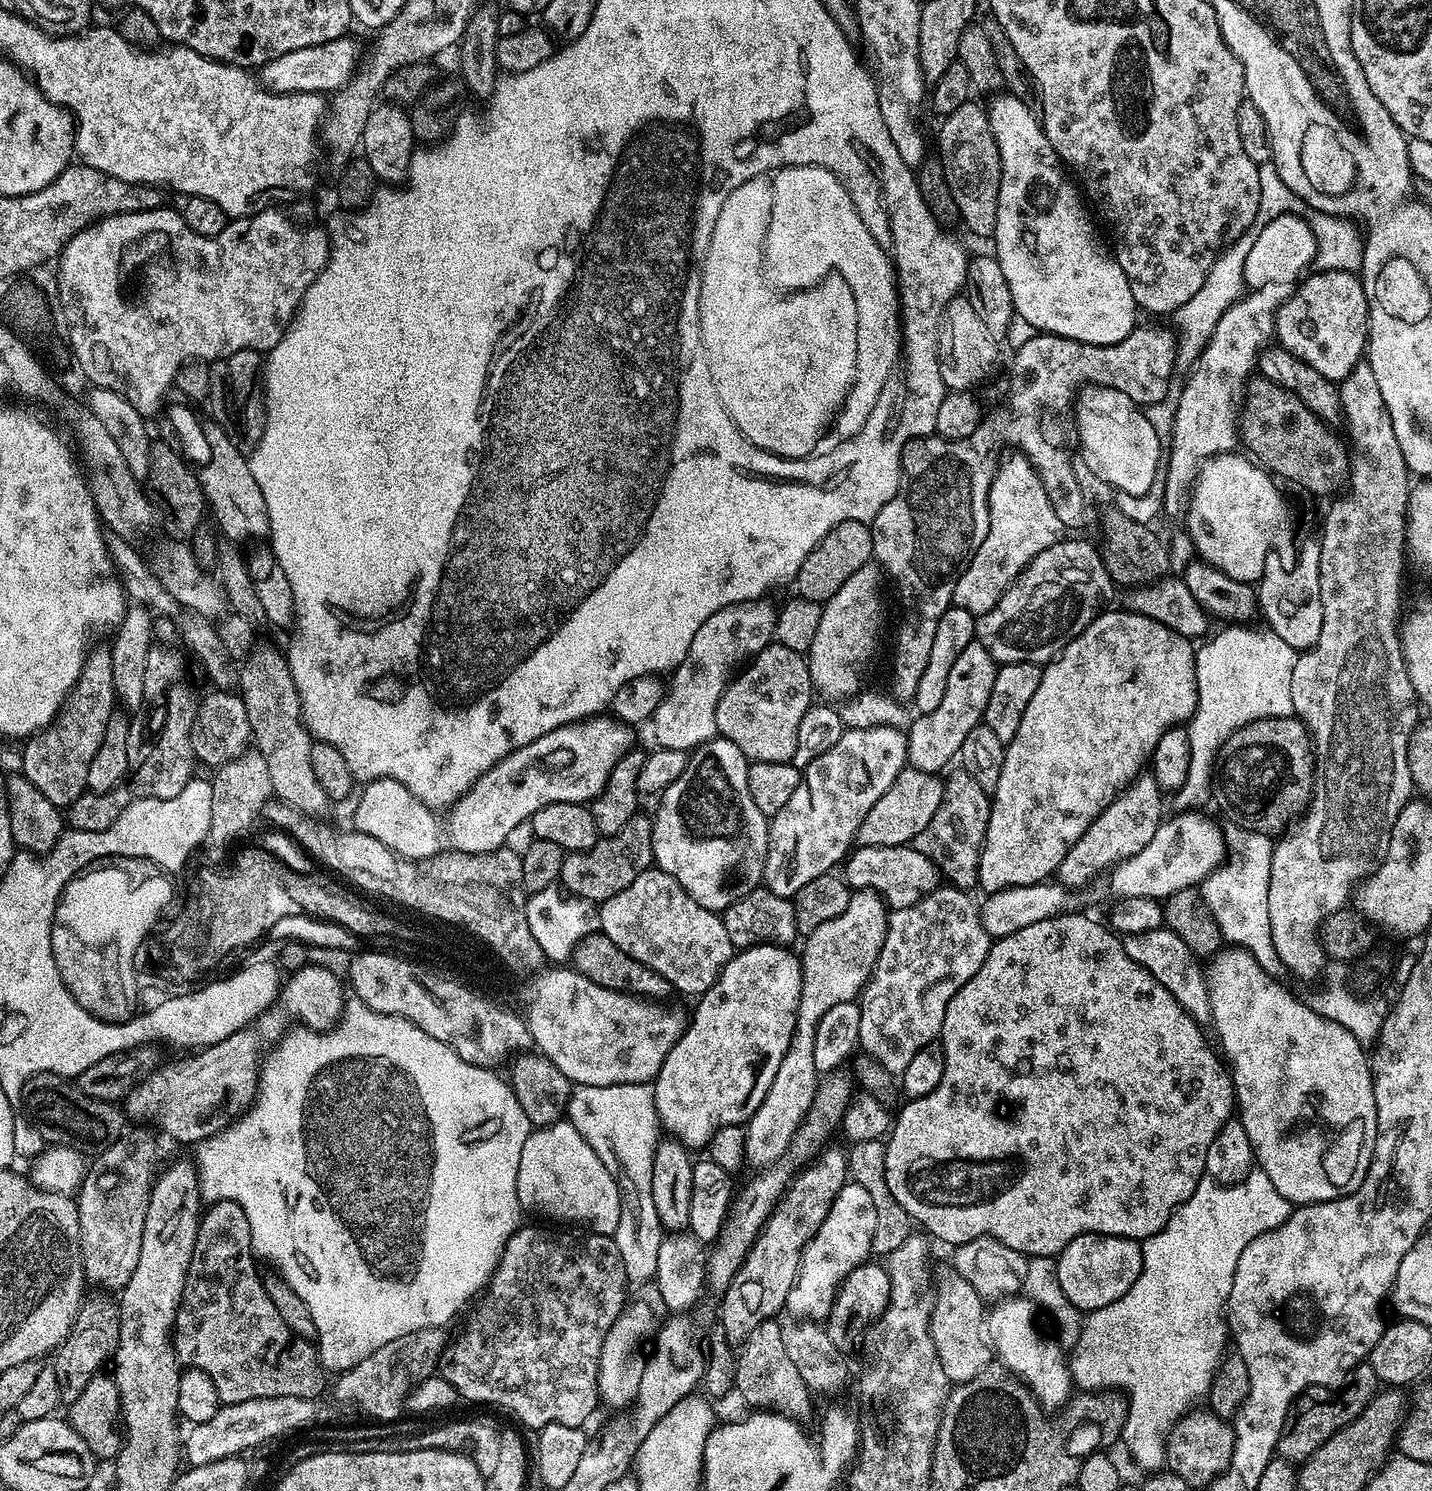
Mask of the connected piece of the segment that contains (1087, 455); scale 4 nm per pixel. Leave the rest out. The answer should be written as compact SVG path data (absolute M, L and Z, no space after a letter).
M1085 385L1081 387L1074 400L1074 436L1080 439L1079 459L1090 466L1093 474L1098 474L1102 482L1106 482L1109 489L1125 492L1128 496L1140 496L1148 488L1148 483L1152 480L1152 467L1156 464L1156 459L1162 456L1162 438L1148 421L1145 409L1141 405L1135 404L1122 391L1116 391L1110 387L1100 385Z

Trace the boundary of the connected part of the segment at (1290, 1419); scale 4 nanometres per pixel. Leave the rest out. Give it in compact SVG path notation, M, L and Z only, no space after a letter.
M1360 1367L1351 1373L1352 1381L1349 1382L1348 1389L1344 1392L1344 1400L1316 1400L1313 1404L1307 1404L1304 1398L1292 1400L1285 1418L1284 1429L1276 1444L1275 1455L1279 1459L1296 1466L1303 1465L1304 1461L1309 1460L1339 1428L1343 1428L1349 1420L1352 1420L1368 1405L1378 1381L1371 1368Z

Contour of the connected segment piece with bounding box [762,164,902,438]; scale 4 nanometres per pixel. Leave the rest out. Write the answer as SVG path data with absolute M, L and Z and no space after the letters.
M792 164L788 168L779 169L771 177L770 183L772 209L764 235L763 279L776 290L803 290L835 273L846 281L854 294L854 306L858 312L856 370L852 377L852 388L834 417L834 429L840 438L856 436L862 430L866 418L870 418L872 411L881 403L884 383L902 356L900 294L896 291L894 265L886 249L877 242L874 234L870 234L866 222L862 222L846 186L830 169L820 168L817 164Z

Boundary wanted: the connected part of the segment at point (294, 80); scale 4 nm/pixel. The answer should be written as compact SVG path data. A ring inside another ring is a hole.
M351 35L340 36L334 42L326 42L322 46L306 46L306 50L294 50L294 54L284 54L282 58L263 64L258 70L258 79L271 92L335 94L351 83L361 59L360 48L352 39Z

